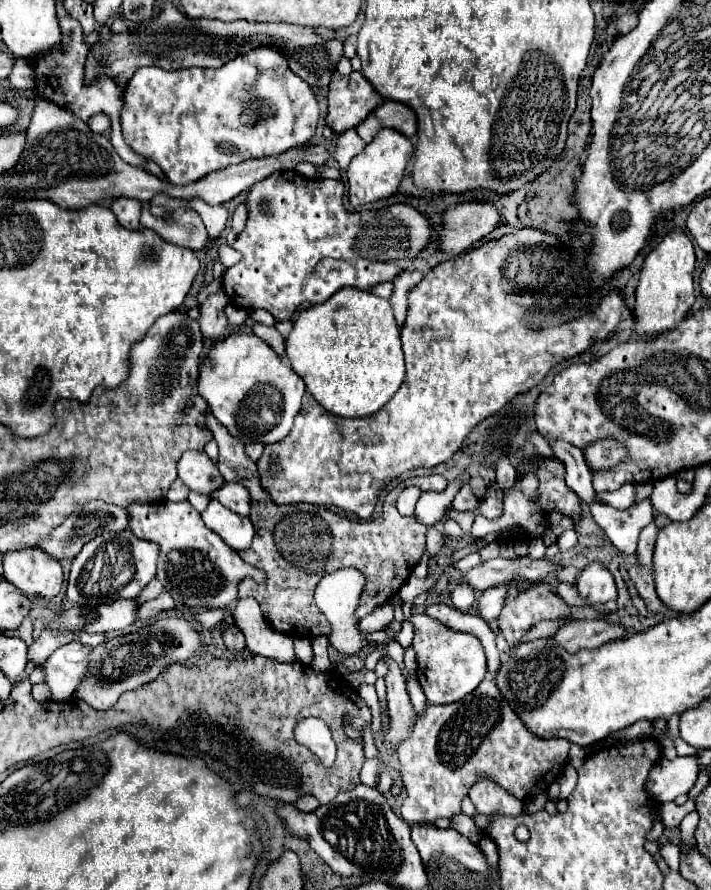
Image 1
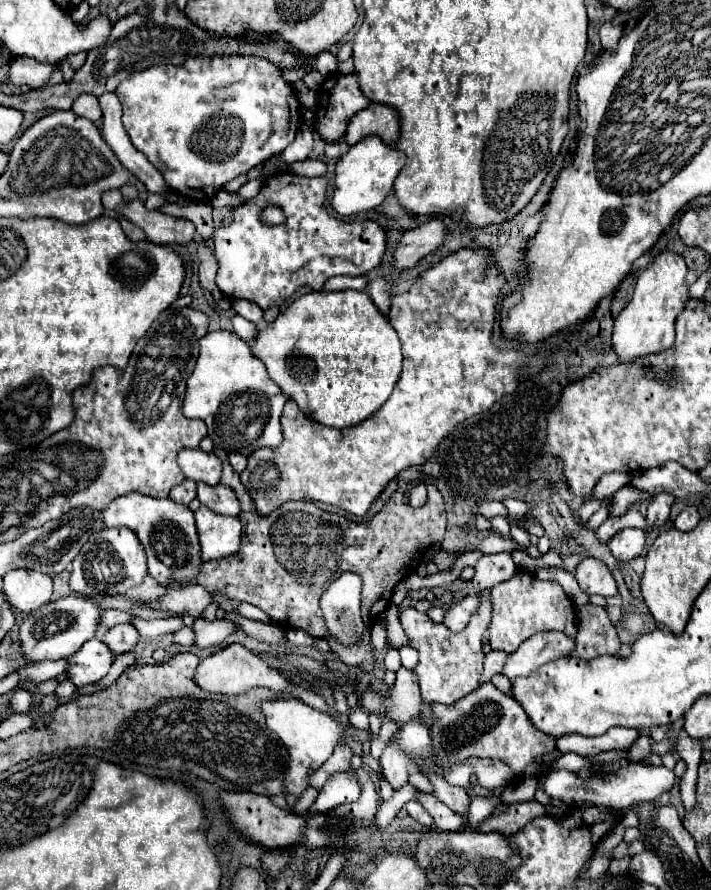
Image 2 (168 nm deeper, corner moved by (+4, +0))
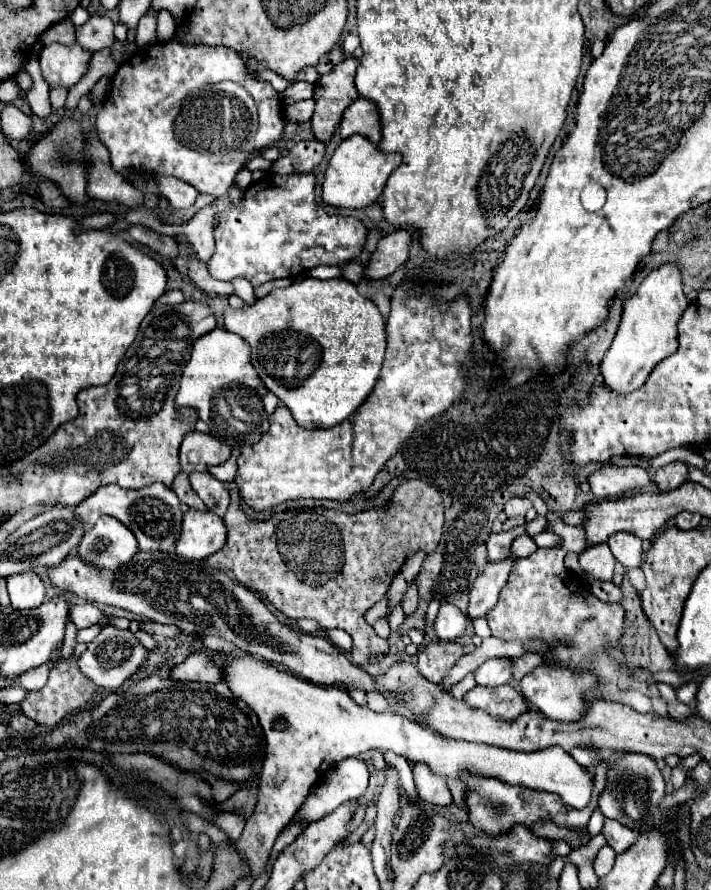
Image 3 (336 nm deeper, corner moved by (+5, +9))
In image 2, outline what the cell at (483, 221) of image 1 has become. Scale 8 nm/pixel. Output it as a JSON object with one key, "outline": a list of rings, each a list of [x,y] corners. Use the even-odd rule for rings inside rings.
{"outline":[[[433,218],[413,230],[407,230],[401,242],[397,244],[393,264],[397,268],[411,268],[427,254],[435,252],[443,246],[447,236],[447,228],[441,218]]]}

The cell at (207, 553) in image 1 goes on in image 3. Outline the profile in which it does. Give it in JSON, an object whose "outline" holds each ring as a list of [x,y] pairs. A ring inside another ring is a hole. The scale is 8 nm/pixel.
{"outline":[[[152,483],[142,489],[122,489],[116,485],[102,485],[74,509],[74,515],[84,527],[92,527],[98,515],[116,517],[136,535],[140,549],[168,551],[168,553],[174,553],[176,535],[180,535],[180,523],[182,523],[180,501],[162,483]]]}

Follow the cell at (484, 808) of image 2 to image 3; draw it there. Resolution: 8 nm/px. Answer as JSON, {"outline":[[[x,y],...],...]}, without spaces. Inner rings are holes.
{"outline":[[[454,779],[452,783],[448,783],[448,787],[450,787],[450,791],[452,791],[454,803],[456,803],[458,807],[464,807],[464,791],[466,791],[464,783],[462,783],[460,779]]]}

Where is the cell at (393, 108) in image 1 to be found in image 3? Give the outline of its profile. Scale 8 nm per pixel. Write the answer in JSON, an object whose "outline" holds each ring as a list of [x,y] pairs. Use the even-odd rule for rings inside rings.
{"outline":[[[362,97],[356,99],[344,111],[344,117],[340,123],[340,133],[342,133],[342,137],[364,135],[368,141],[378,145],[380,143],[380,119],[378,119],[376,105]]]}

